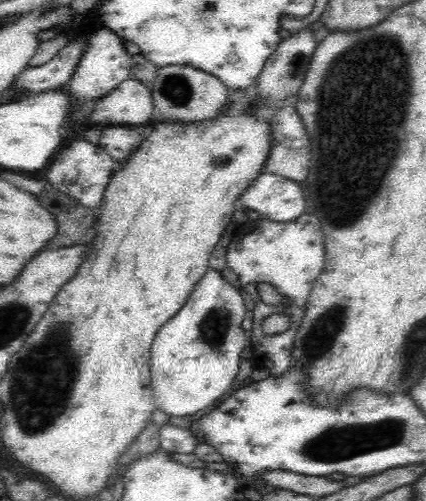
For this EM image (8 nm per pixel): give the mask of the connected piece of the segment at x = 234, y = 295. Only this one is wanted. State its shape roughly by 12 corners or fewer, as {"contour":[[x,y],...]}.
{"contour":[[200,277],[151,347],[157,409],[187,417],[231,393],[239,289]]}

